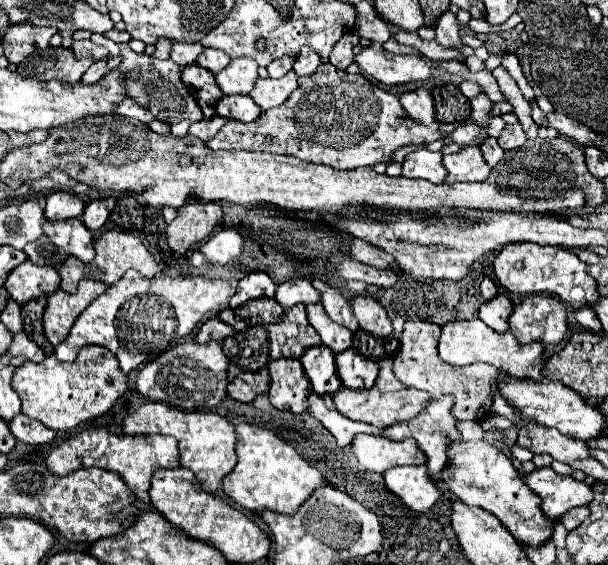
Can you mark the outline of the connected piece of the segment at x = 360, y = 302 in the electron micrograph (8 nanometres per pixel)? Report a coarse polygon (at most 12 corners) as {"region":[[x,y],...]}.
{"region":[[372,296],[352,300],[354,316],[362,330],[390,336],[392,322]]}

